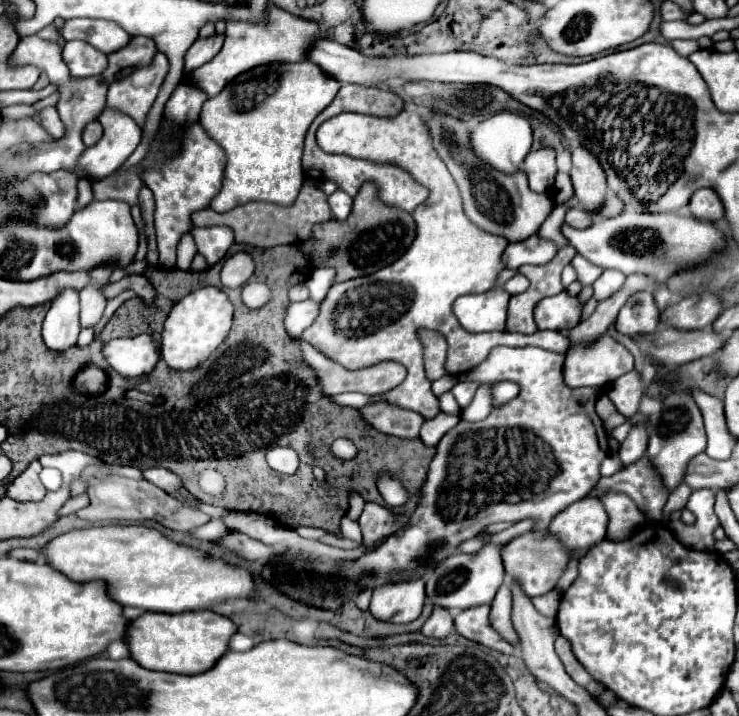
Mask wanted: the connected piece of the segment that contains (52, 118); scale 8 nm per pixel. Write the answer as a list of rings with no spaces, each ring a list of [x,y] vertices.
[[[45,107],[45,109],[37,111],[37,115],[41,117],[41,125],[47,129],[47,133],[49,133],[51,137],[55,137],[55,139],[63,137],[65,127],[55,107]]]

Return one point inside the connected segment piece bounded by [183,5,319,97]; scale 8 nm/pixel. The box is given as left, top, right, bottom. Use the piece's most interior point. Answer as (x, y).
(283, 37)

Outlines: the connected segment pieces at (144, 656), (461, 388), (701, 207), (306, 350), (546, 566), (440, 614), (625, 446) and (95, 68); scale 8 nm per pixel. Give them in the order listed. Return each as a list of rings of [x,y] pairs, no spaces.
[[[187,611],[187,613],[177,613],[177,615],[169,615],[169,613],[143,613],[141,617],[137,617],[135,621],[129,623],[129,649],[131,649],[131,657],[145,669],[151,671],[165,671],[165,673],[183,673],[183,675],[195,675],[201,671],[207,671],[209,667],[213,667],[215,659],[221,659],[221,655],[225,655],[225,651],[229,649],[229,639],[237,633],[237,625],[225,617],[219,615],[215,611]]]
[[[469,381],[469,383],[457,383],[457,385],[451,389],[451,393],[453,393],[453,397],[457,399],[459,407],[467,407],[467,405],[471,403],[477,387],[479,387],[479,383],[471,383],[471,381]]]
[[[699,189],[689,201],[689,211],[701,221],[717,223],[723,219],[723,205],[713,189]]]
[[[297,337],[297,345],[299,345],[299,351],[303,355],[303,361],[315,369],[317,377],[319,377],[319,383],[321,383],[321,389],[325,395],[331,395],[331,393],[343,393],[343,391],[359,391],[359,393],[365,393],[365,395],[375,395],[375,393],[383,393],[383,391],[389,391],[393,387],[397,387],[403,379],[406,377],[406,369],[403,365],[395,363],[395,361],[385,361],[385,363],[377,363],[377,365],[371,365],[367,369],[357,369],[357,371],[349,371],[345,367],[341,367],[339,363],[333,363],[333,359],[321,355],[321,351],[317,351],[311,343],[305,343],[301,337]]]
[[[531,531],[513,539],[509,545],[505,545],[501,549],[501,553],[505,559],[505,571],[507,571],[509,579],[517,579],[529,597],[537,597],[537,595],[551,591],[557,585],[557,581],[567,565],[567,559],[571,555],[571,551],[561,549],[561,545],[557,543],[557,539],[553,535],[539,535],[539,533],[531,533]]]
[[[435,607],[431,617],[425,621],[423,625],[423,635],[427,637],[447,637],[453,631],[453,617],[449,611],[445,611],[443,607]]]
[[[641,423],[641,427],[633,427],[631,425],[631,431],[627,435],[627,439],[621,443],[621,449],[619,449],[619,457],[623,461],[623,465],[629,465],[637,459],[641,459],[645,455],[645,447],[647,447],[647,423]]]
[[[69,41],[63,47],[63,59],[73,77],[99,75],[109,65],[107,55],[99,49],[87,45],[85,41]]]

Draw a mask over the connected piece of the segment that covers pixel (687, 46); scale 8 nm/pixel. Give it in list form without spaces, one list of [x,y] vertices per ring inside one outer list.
[[[675,40],[671,42],[671,46],[682,56],[688,57],[699,49],[699,45],[695,40]]]

